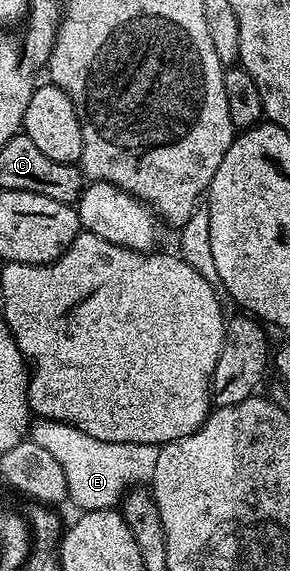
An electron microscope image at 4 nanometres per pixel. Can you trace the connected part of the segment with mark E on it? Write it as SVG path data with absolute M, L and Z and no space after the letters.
M37 418L27 431L28 437L39 448L51 452L63 468L69 489L68 501L78 506L78 511L112 510L125 497L130 488L141 488L152 483L155 467L159 461L161 446L158 444L135 444L134 442L108 442L95 440L87 432L79 432L66 422Z

